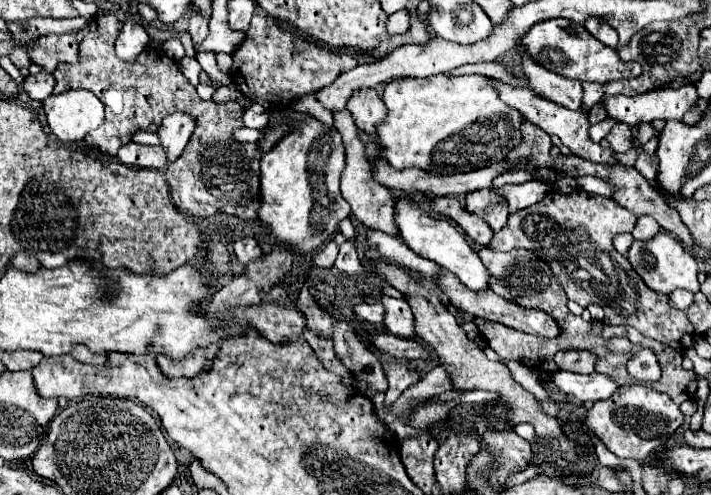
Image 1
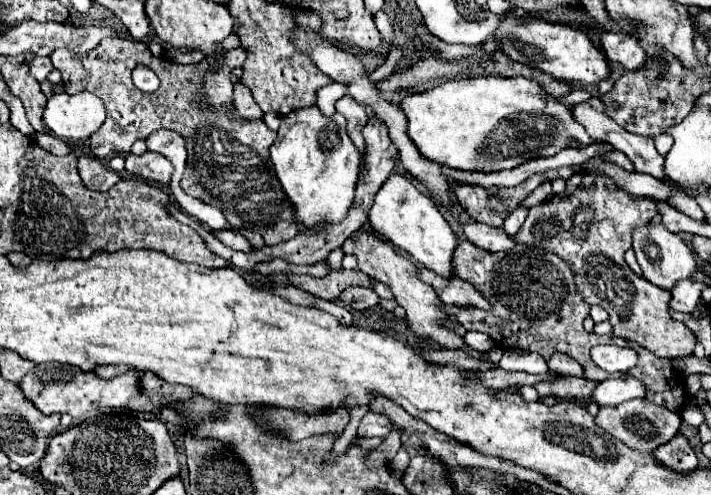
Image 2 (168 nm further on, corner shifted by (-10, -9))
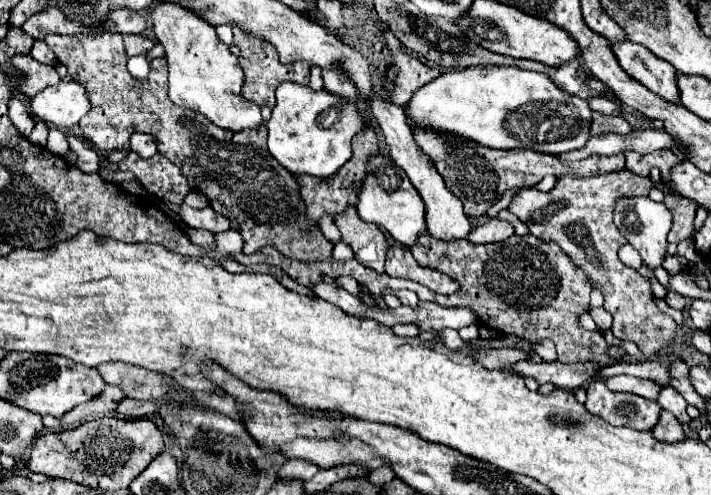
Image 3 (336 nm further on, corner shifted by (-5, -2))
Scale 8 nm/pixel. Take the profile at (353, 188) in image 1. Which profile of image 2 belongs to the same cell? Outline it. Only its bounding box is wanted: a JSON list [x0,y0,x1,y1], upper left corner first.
[336,96,368,160]

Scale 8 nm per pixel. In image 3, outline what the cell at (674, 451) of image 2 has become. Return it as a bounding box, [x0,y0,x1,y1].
[653,411,685,441]

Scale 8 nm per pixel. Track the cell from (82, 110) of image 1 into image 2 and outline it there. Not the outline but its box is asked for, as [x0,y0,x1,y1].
[44,92,106,140]

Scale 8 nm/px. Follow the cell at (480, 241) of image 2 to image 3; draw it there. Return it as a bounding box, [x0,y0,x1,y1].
[467,219,515,243]

